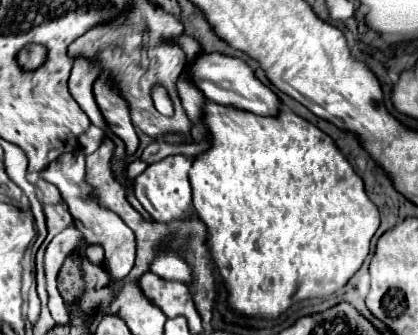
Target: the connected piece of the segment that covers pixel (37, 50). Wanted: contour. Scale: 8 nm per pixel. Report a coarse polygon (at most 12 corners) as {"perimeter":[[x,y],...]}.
{"perimeter":[[30,45],[18,55],[24,69],[36,69],[44,61],[42,45]]}

